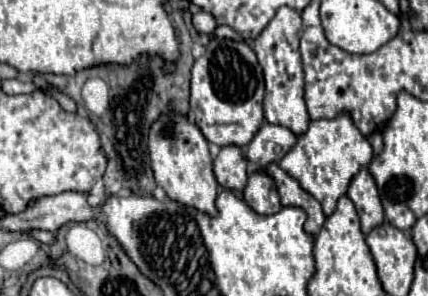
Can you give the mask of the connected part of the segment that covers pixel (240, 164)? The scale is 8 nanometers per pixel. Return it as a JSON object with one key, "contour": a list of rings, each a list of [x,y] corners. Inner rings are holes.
{"contour":[[[223,146],[213,160],[213,172],[223,188],[241,192],[247,184],[247,160],[239,146]]]}

